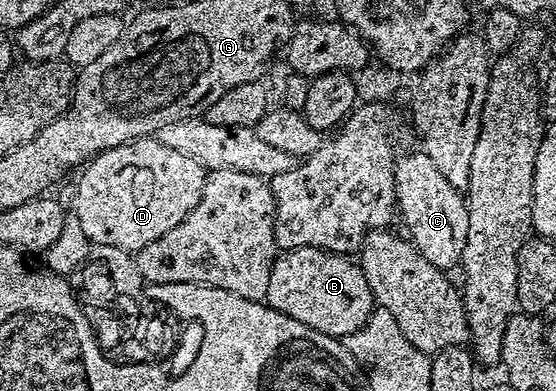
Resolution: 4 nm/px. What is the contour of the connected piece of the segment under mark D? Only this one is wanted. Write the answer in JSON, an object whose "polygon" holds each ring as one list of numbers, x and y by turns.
{"polygon":[[143,138,99,152,80,175,72,215,80,220,91,245,116,246,137,254,196,210,208,172,196,158,172,150,156,138]]}

